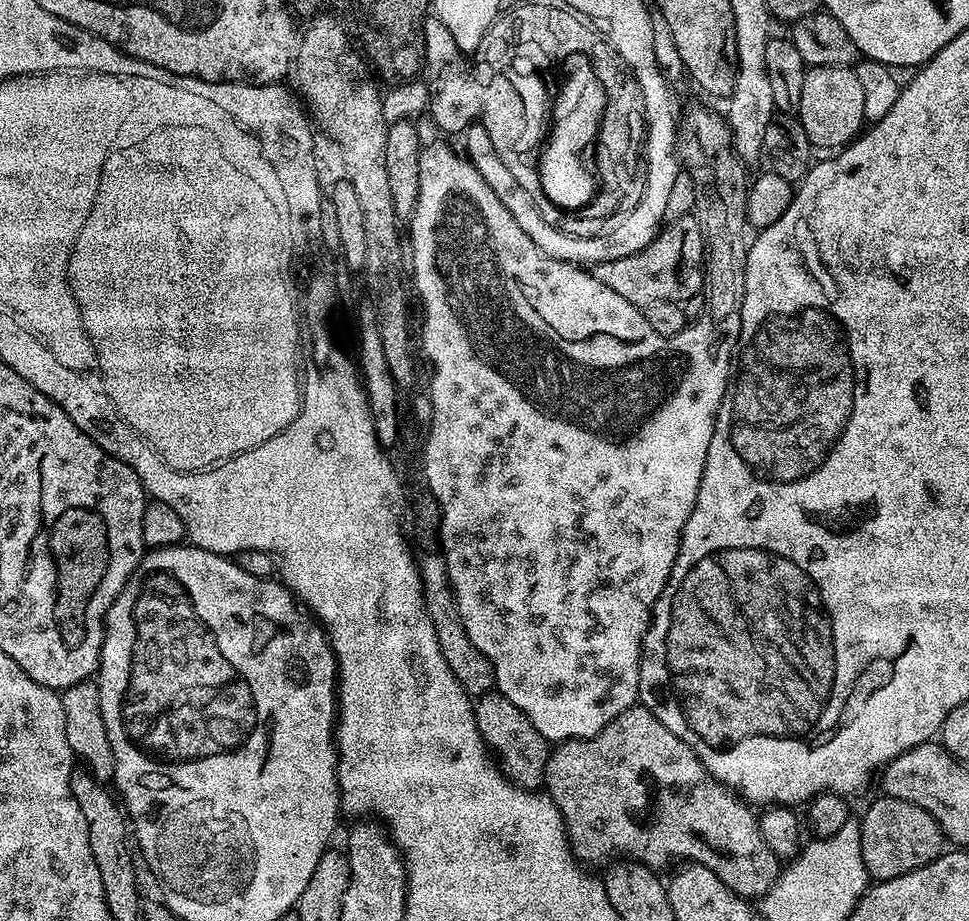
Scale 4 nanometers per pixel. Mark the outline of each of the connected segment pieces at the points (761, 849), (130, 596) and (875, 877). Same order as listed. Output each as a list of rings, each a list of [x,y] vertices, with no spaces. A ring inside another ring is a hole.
[[[633,706],[622,714],[618,714],[614,722],[610,722],[601,732],[590,738],[559,741],[548,753],[543,787],[546,789],[547,796],[556,803],[558,810],[564,815],[564,828],[568,831],[568,843],[572,845],[572,853],[581,865],[600,864],[599,866],[604,866],[613,858],[634,860],[653,870],[661,870],[660,868],[666,867],[671,860],[701,864],[714,870],[714,874],[718,874],[718,878],[722,878],[722,882],[726,882],[730,890],[734,890],[739,896],[745,898],[759,898],[766,895],[775,886],[776,879],[782,871],[781,860],[774,854],[774,850],[766,846],[762,838],[757,813],[732,789],[727,788],[725,784],[719,784],[708,773],[704,763],[694,754],[694,750],[690,750],[686,742],[682,742],[682,738],[677,738],[671,730],[666,730],[666,726],[662,726],[662,722],[658,722],[658,718],[654,718],[654,714],[650,714],[650,710],[642,706]]]
[[[130,582],[120,591],[118,598],[106,612],[100,666],[94,677],[94,683],[98,686],[98,702],[102,706],[102,722],[110,724],[106,726],[106,738],[109,739],[110,746],[114,746],[114,750],[126,747],[124,729],[120,726],[120,714],[117,708],[123,701],[123,696],[128,692],[128,683],[132,674],[132,659],[136,645],[136,623],[134,622],[136,597],[137,585]]]
[[[883,794],[859,817],[862,834],[862,862],[866,862],[866,870],[873,881],[902,878],[902,874],[910,874],[910,870],[918,870],[930,862],[934,862],[946,851],[946,837],[938,826],[938,822],[922,806],[914,802],[902,802],[902,798],[890,798]]]

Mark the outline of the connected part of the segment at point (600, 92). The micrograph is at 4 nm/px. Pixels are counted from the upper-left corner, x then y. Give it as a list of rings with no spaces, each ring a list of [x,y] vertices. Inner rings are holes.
[[[585,51],[571,52],[564,61],[564,67],[566,78],[557,96],[555,93],[550,108],[550,136],[538,158],[537,176],[548,200],[563,211],[575,211],[588,205],[596,193],[596,178],[590,174],[583,152],[595,143],[609,103],[595,63]]]

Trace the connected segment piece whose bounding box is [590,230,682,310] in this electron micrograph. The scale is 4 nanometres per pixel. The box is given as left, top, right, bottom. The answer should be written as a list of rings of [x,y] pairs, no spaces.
[[[667,231],[656,233],[655,240],[646,246],[643,252],[635,252],[632,256],[618,258],[614,262],[602,262],[591,265],[590,271],[602,286],[610,286],[614,294],[626,298],[635,308],[648,308],[654,302],[670,302],[679,299],[682,292],[676,270],[682,260],[682,246],[676,240],[668,240]]]

